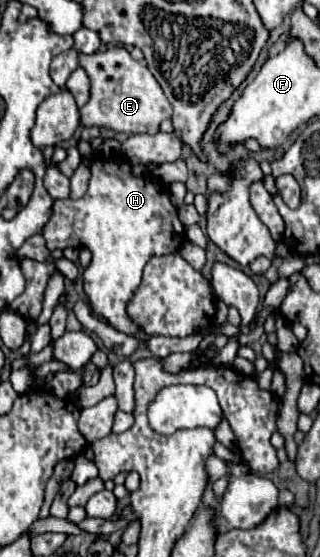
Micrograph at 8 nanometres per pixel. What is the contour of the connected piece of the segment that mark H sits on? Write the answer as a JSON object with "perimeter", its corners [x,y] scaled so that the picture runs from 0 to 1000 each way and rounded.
{"perimeter":[[[378,280],[359,284],[303,284],[284,294],[284,327],[266,352],[247,359],[203,359],[203,363],[166,363],[159,391],[134,406],[134,427],[147,434],[153,449],[172,445],[278,445],[284,449],[284,474],[259,485],[259,524],[278,539],[284,564],[297,571],[328,575],[341,585],[353,585],[372,596],[391,600],[428,600],[434,585],[403,571],[397,546],[416,535],[416,524],[441,510],[441,488],[447,478],[466,470],[472,460],[491,456],[534,456],[553,452],[578,434],[578,406],[553,391],[553,373],[534,366],[528,348],[509,338],[491,338],[478,323],[422,320],[409,309],[409,298],[391,294]]]}

